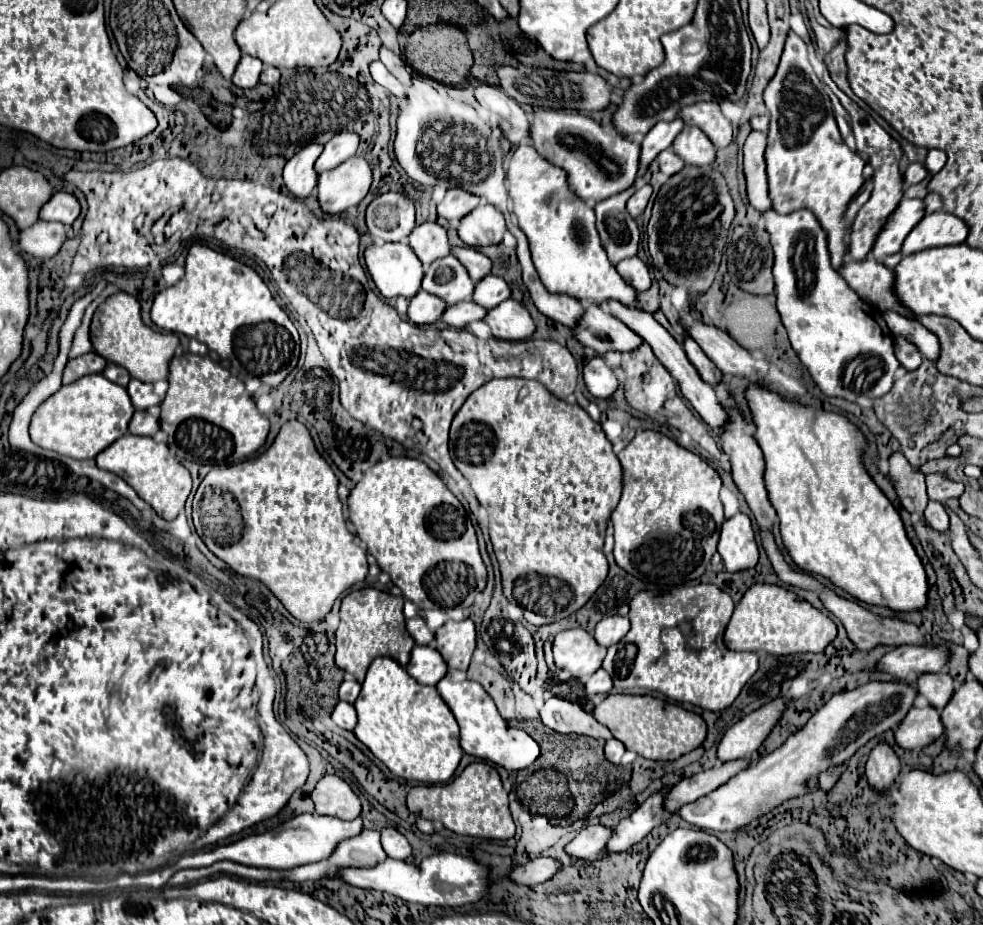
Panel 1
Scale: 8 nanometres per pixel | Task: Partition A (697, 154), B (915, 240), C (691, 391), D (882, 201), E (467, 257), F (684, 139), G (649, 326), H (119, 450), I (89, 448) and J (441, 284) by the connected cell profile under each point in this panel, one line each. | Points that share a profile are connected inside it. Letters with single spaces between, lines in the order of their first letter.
A F
B
C G
D
E
H
I
J

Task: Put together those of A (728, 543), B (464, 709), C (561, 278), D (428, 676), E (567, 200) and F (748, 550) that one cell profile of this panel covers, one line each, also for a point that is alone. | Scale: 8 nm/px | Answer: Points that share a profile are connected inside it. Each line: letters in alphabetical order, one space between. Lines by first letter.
A F
B
C E
D

